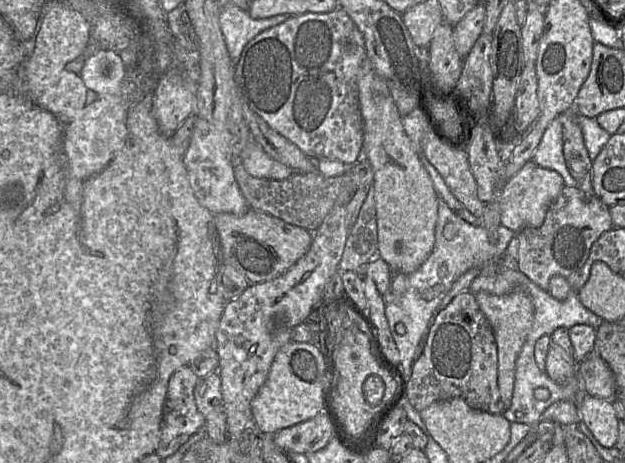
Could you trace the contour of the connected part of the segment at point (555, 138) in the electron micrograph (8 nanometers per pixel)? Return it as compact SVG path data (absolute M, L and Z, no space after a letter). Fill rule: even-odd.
M559 118L552 120L546 128L533 154L532 161L542 168L556 171L563 178L565 186L578 188L577 182L571 175L563 155L563 129Z

